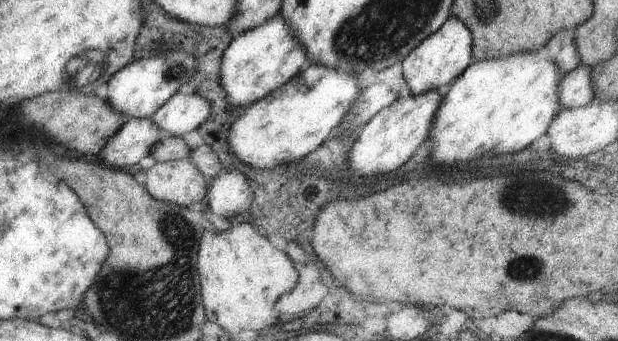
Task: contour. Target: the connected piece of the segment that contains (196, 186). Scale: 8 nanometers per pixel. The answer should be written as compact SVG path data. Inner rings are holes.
M188 159L155 162L149 169L142 169L139 179L151 197L183 207L189 203L203 202L205 190L208 188L203 175Z

